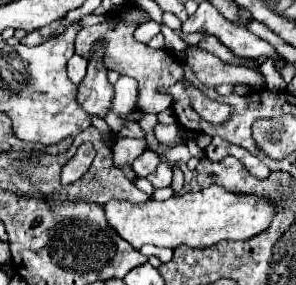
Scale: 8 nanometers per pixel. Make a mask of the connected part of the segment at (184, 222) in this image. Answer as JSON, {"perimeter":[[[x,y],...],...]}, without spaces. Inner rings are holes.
{"perimeter":[[[210,185],[196,193],[174,195],[168,201],[146,201],[140,205],[110,201],[104,205],[108,223],[122,235],[134,249],[142,245],[156,245],[174,249],[178,245],[188,247],[210,247],[222,239],[228,241],[246,241],[254,235],[266,231],[276,215],[276,205],[260,195],[238,195],[230,193],[224,187]]]}

